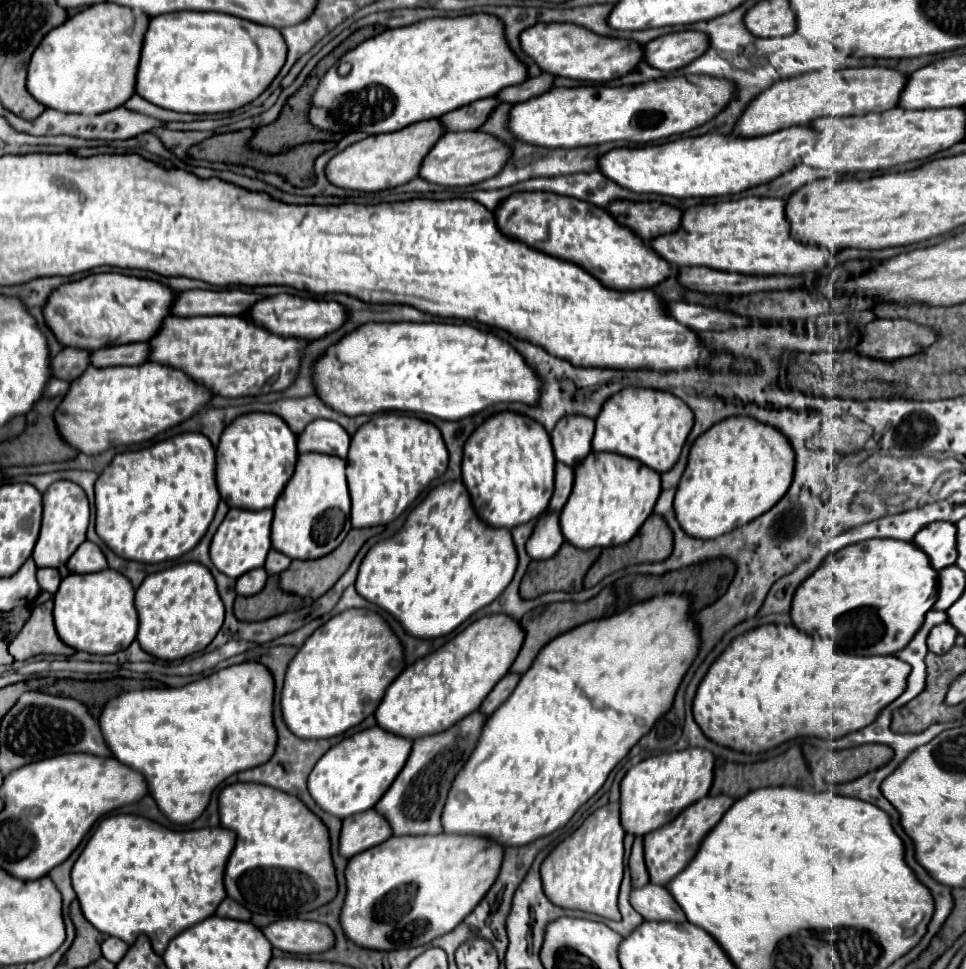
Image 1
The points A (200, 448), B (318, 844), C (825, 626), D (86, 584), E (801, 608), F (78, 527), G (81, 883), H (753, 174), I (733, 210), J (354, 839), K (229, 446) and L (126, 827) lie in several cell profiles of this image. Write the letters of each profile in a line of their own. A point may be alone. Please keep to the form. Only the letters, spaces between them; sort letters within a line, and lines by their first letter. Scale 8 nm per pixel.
A
B
C E
D
F
G L
H
I
J
K

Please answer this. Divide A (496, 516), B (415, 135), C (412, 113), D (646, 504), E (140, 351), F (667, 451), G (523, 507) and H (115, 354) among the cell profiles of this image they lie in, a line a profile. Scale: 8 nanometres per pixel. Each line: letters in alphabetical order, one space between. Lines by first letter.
A G
B
C
D
E H
F

